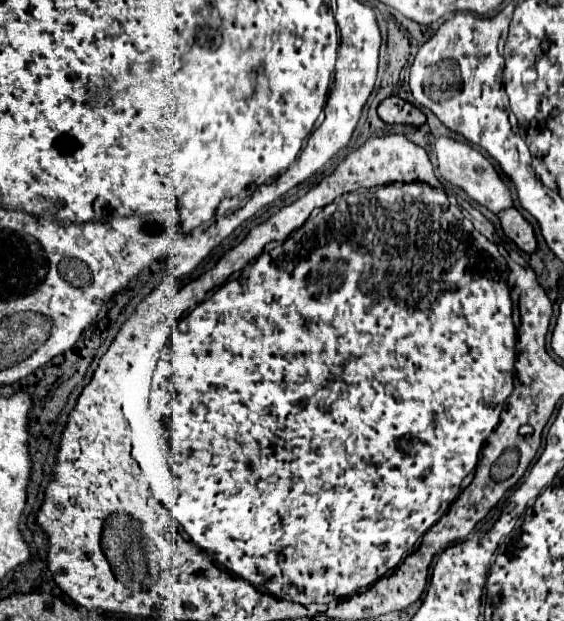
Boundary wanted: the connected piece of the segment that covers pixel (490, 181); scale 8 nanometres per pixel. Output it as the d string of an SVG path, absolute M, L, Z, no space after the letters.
M441 136L441 138L435 140L435 154L437 154L437 164L439 164L441 176L449 184L461 188L471 200L479 202L481 206L489 208L495 214L505 210L505 208L509 208L509 206L513 206L509 188L503 184L503 180L499 178L497 170L493 168L493 164L477 148L469 146L465 142L453 140L449 136Z

